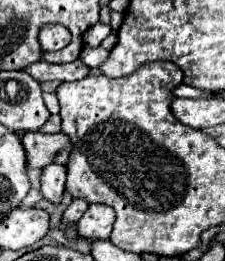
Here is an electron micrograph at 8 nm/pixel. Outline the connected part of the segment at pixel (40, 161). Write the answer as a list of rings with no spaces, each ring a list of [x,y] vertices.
[[[25,134],[21,138],[21,144],[25,146],[27,156],[27,168],[43,168],[49,162],[67,164],[71,154],[71,142],[65,134]]]

